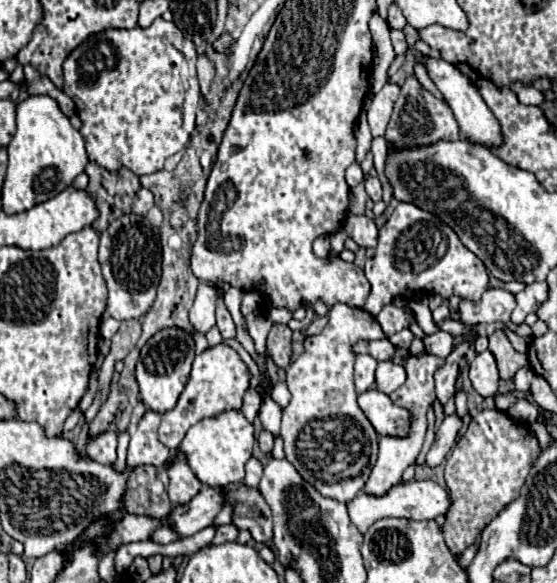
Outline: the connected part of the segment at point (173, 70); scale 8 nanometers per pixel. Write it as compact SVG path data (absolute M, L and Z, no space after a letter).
M158 18L152 26L148 28L132 28L132 30L104 30L104 32L98 32L98 34L92 34L90 38L86 38L80 46L76 46L68 58L64 60L64 92L74 100L76 104L76 110L78 110L78 116L82 120L82 128L80 128L80 134L84 136L84 142L86 142L86 152L88 152L88 158L92 162L96 162L98 166L106 168L106 170L118 170L120 166L126 166L130 168L136 176L142 176L142 174L152 174L152 172L158 172L162 170L164 166L164 160L170 158L172 154L176 154L178 150L186 148L186 144L190 142L190 134L194 130L194 120L196 120L196 112L198 108L202 106L202 94L200 94L200 86L198 86L198 76L196 76L196 46L192 40L188 40L176 26L174 22L166 22L164 18Z

